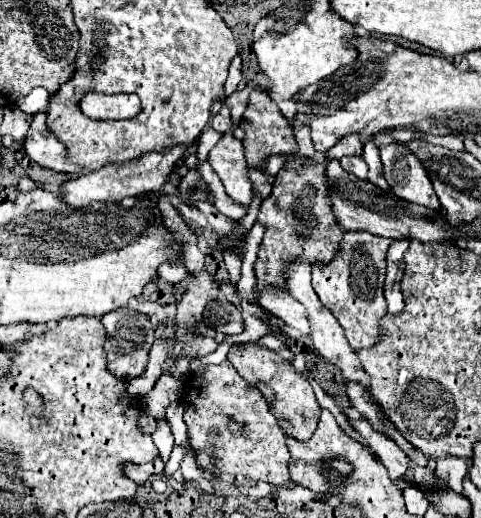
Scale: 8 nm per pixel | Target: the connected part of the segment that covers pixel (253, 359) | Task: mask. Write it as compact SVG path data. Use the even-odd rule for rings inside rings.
M257 343L233 345L229 349L227 359L231 361L231 365L241 373L241 377L249 385L257 387L257 381L265 381L275 391L275 403L271 405L271 413L275 413L281 419L291 421L291 425L285 429L289 435L293 435L299 441L307 441L313 435L313 431L317 427L317 419L319 419L317 397L315 397L309 381L301 373L297 373L287 359L279 357L275 351L271 351L263 345L257 345Z

